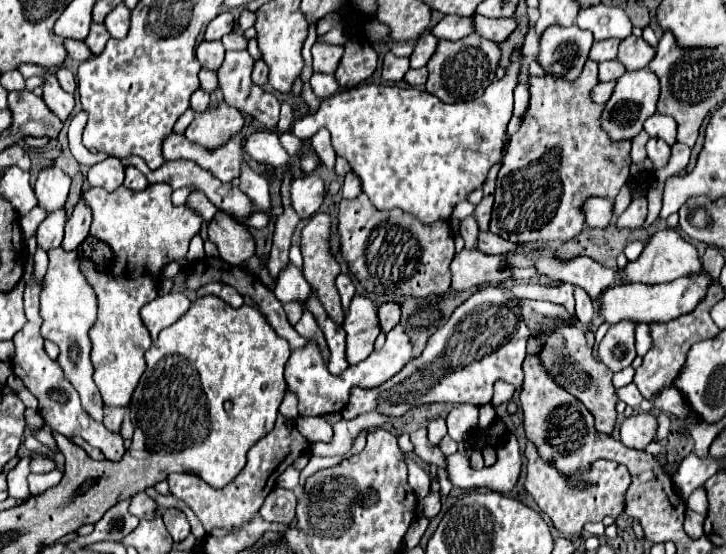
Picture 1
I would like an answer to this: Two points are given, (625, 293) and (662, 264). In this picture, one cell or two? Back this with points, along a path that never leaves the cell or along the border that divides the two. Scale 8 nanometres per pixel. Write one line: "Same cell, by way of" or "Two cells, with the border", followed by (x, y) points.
Two cells, with the border (629, 283), (643, 283), (650, 285), (664, 284), (667, 282), (672, 282), (673, 280), (680, 278), (681, 276), (699, 273), (702, 269)

